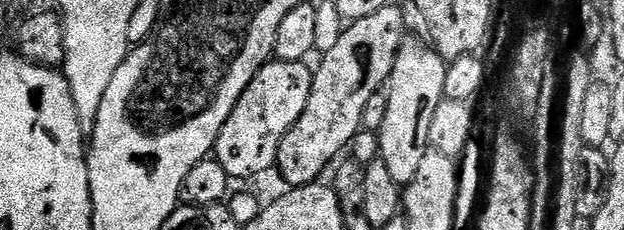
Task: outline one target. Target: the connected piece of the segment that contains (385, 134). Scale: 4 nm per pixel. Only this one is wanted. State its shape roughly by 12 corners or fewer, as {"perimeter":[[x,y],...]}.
{"perimeter":[[402,41],[387,82],[380,160],[402,187],[430,149],[447,62]]}

